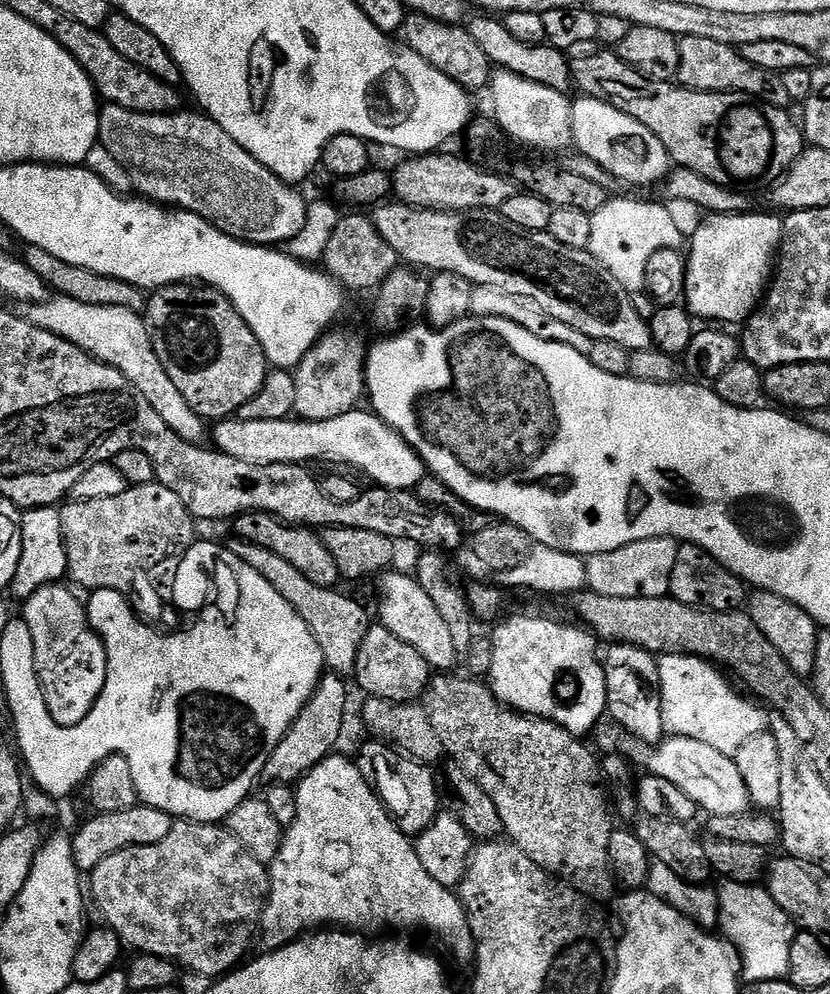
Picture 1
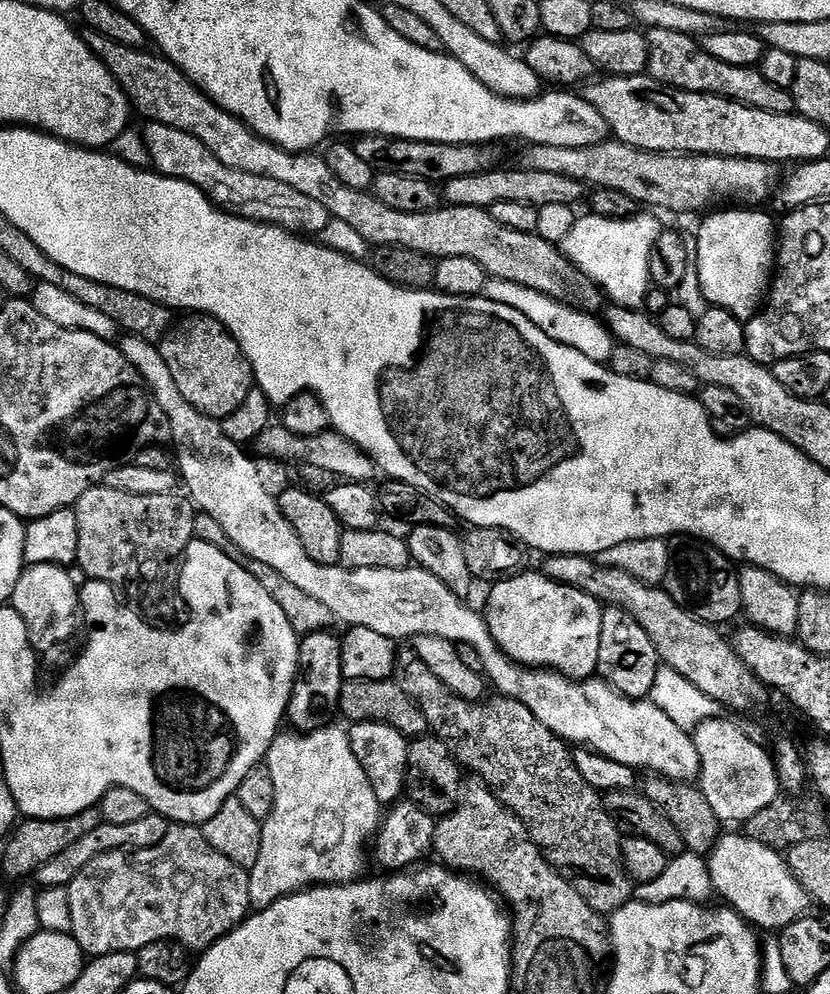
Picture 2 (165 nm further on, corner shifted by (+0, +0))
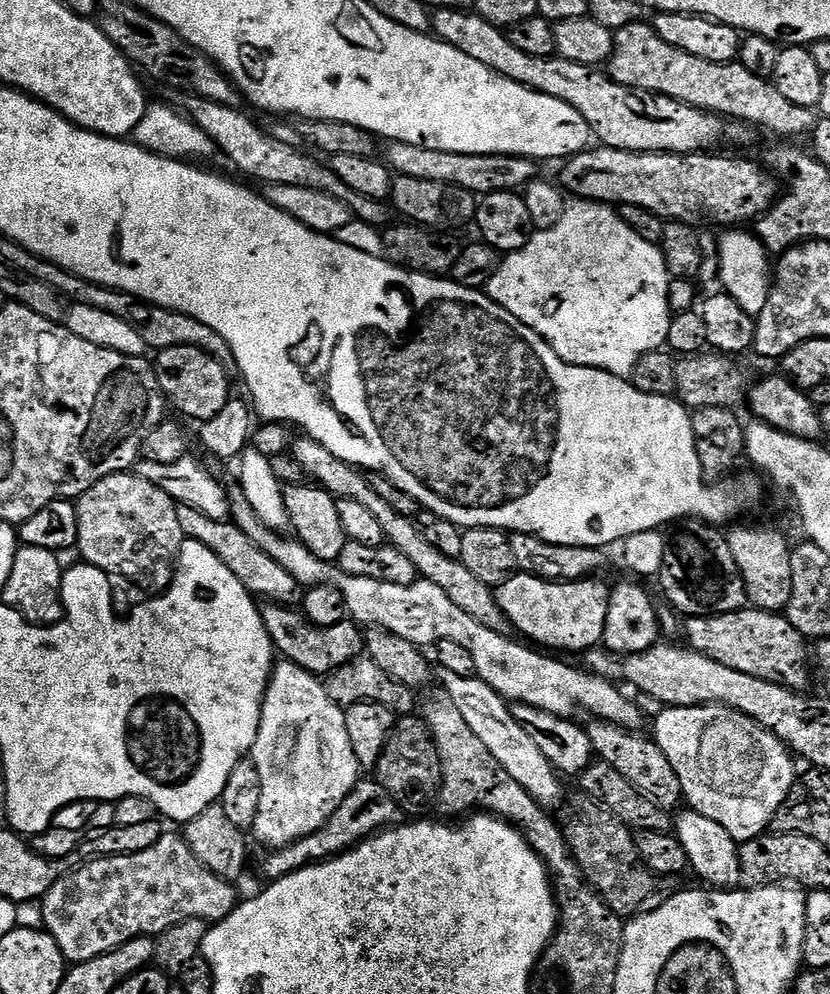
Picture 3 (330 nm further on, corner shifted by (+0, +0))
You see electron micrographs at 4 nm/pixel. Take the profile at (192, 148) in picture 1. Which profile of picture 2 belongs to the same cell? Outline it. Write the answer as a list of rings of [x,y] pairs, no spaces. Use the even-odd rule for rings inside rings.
[[[148,122],[143,125],[142,131],[150,150],[151,167],[155,171],[172,180],[185,180],[192,184],[230,216],[241,216],[244,220],[259,224],[273,224],[275,228],[284,228],[308,238],[316,238],[319,232],[327,230],[328,224],[333,223],[326,206],[314,198],[298,194],[298,190],[282,182],[274,182],[274,178],[258,178],[258,174],[246,174],[242,170],[230,170],[230,166],[222,166],[222,162],[218,162],[218,158],[214,158],[214,154],[210,154],[202,142],[198,142],[198,138],[190,138],[190,134],[182,130]]]

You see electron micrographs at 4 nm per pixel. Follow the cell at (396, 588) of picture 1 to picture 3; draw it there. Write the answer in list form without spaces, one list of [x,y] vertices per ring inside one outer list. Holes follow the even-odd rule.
[[[439,669],[438,680],[444,683],[441,684],[442,691],[450,694],[454,706],[458,706],[466,726],[470,726],[470,730],[474,730],[474,734],[482,738],[486,750],[490,750],[490,754],[498,758],[506,774],[510,774],[510,778],[514,778],[514,782],[518,782],[518,786],[522,786],[522,790],[526,790],[539,804],[551,806],[558,803],[561,777],[546,754],[542,754],[542,750],[538,750],[538,746],[526,734],[526,730],[522,730],[522,726],[514,722],[509,701],[476,676],[462,678],[459,674],[450,674],[450,670]]]

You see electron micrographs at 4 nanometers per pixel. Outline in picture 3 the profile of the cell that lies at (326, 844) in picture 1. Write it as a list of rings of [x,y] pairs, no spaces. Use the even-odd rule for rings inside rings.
[[[281,659],[279,663],[275,665],[272,669],[272,677],[268,679],[268,689],[266,690],[266,694],[264,695],[264,705],[262,706],[262,714],[260,715],[260,725],[258,726],[258,738],[254,738],[254,746],[252,747],[252,751],[250,753],[250,758],[254,762],[254,766],[258,766],[258,778],[262,778],[262,799],[258,802],[258,818],[254,818],[254,826],[251,828],[251,835],[254,837],[256,835],[256,840],[260,844],[265,844],[265,849],[275,850],[278,848],[284,848],[287,844],[293,844],[294,842],[298,842],[302,838],[306,838],[310,834],[314,834],[318,829],[321,828],[323,824],[331,818],[334,814],[334,810],[338,810],[338,806],[342,806],[342,802],[346,798],[346,794],[350,794],[350,790],[354,790],[354,786],[362,779],[362,769],[360,763],[358,762],[358,758],[354,758],[354,746],[350,746],[350,734],[346,734],[346,718],[344,717],[344,709],[340,707],[339,704],[334,703],[334,701],[330,698],[330,694],[326,694],[326,690],[324,689],[321,677],[312,675],[311,672],[307,672],[306,670],[302,670],[302,666],[298,666],[297,664],[291,664],[286,659]]]

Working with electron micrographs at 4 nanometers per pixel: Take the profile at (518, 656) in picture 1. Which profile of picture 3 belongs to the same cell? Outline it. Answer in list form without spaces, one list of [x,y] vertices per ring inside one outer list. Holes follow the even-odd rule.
[[[517,574],[511,576],[505,584],[499,585],[495,594],[502,614],[506,614],[513,629],[517,633],[521,632],[519,635],[525,641],[557,653],[583,654],[603,641],[609,591],[609,585],[604,585],[600,578],[562,584],[554,580],[539,580],[536,576]]]

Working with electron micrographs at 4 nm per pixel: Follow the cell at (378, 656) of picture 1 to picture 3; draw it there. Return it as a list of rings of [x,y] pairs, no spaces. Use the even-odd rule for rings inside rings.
[[[265,603],[260,608],[260,613],[272,639],[273,649],[283,659],[302,666],[302,670],[311,672],[314,676],[327,678],[334,670],[361,659],[364,652],[365,633],[361,625],[351,618],[338,622],[338,626],[319,628],[307,620],[303,611],[286,604]]]

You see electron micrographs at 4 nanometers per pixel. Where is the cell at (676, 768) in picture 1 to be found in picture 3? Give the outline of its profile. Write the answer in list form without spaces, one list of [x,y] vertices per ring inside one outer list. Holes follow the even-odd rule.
[[[233,495],[231,502],[231,519],[263,552],[270,554],[270,558],[274,558],[282,570],[290,570],[290,574],[294,574],[300,584],[311,586],[332,583],[342,598],[346,598],[349,617],[357,624],[384,628],[390,634],[398,634],[398,638],[406,638],[406,642],[417,646],[431,646],[443,640],[460,643],[474,657],[476,676],[509,702],[534,706],[555,716],[569,718],[575,717],[579,708],[585,708],[589,717],[597,720],[609,720],[611,724],[620,724],[629,730],[641,727],[642,713],[639,706],[629,697],[627,700],[616,689],[619,687],[613,681],[593,676],[580,666],[571,668],[555,660],[560,659],[555,655],[545,654],[512,636],[494,634],[494,630],[482,626],[482,622],[474,622],[466,610],[454,606],[442,586],[434,586],[434,582],[419,578],[410,586],[394,586],[374,578],[348,576],[329,561],[314,558],[314,554],[310,554],[310,550],[306,550],[306,546],[299,540],[287,540],[284,534],[266,527],[243,495]]]

